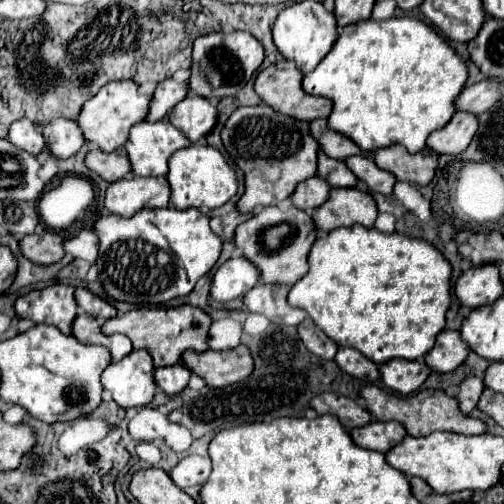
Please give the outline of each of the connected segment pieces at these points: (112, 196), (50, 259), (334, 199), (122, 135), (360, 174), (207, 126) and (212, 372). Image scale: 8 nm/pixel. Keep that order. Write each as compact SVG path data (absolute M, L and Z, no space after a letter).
M131 178L113 182L105 194L105 208L117 216L133 216L143 208L165 208L169 184L165 178Z
M43 230L37 234L27 234L19 240L21 254L33 264L45 266L63 258L63 240L51 230Z
M331 188L329 198L313 212L313 222L319 232L353 224L371 228L375 224L375 200L363 188Z
M119 80L119 82L105 84L91 100L83 104L77 116L77 124L83 132L85 142L103 152L113 152L119 146L123 146L129 136L129 128L145 118L149 108L149 98L151 96L137 92L137 84L133 80Z
M351 156L345 160L347 168L371 190L371 192L381 192L381 194L391 194L395 178L389 176L389 172L379 170L375 162L367 156Z
M187 96L181 100L171 112L169 122L181 130L191 142L197 142L205 134L211 132L217 120L217 108L213 102L201 98L201 96Z
M245 346L223 352L185 352L181 364L201 376L209 388L221 388L245 380L253 372L253 358Z

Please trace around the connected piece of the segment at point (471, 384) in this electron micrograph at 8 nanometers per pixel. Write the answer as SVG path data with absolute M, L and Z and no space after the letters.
M469 376L469 378L463 380L461 390L459 390L459 394L457 394L457 400L459 400L459 406L461 406L461 410L463 410L465 414L469 414L469 412L477 406L477 402L479 402L483 390L485 390L483 378Z

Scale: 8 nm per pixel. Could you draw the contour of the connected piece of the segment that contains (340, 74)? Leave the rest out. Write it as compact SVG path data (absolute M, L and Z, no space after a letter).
M389 18L383 22L355 22L341 28L331 52L313 72L303 76L301 86L307 94L323 96L333 102L327 126L335 132L341 132L343 136L349 136L361 150L371 152L401 144L407 148L407 152L419 152L425 148L427 136L451 120L455 112L453 100L463 90L465 80L465 62L429 24L417 18Z

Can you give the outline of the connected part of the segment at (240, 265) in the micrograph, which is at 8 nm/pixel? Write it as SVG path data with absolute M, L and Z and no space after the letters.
M235 256L219 266L213 274L209 296L215 302L225 304L249 292L255 284L259 284L257 268L253 268L253 264L249 264L249 260L245 260L243 256Z

